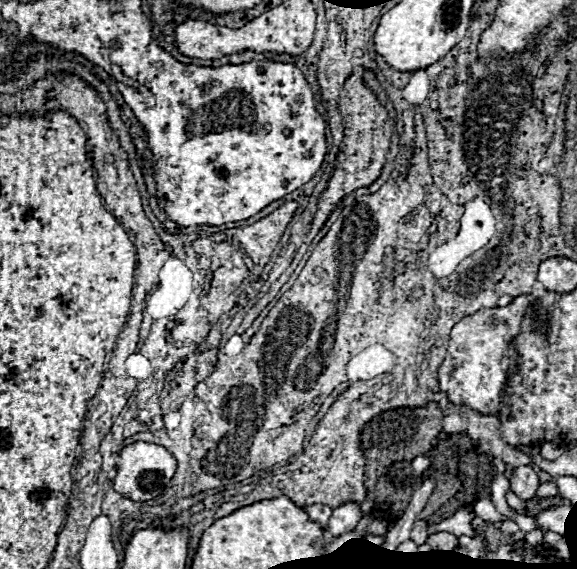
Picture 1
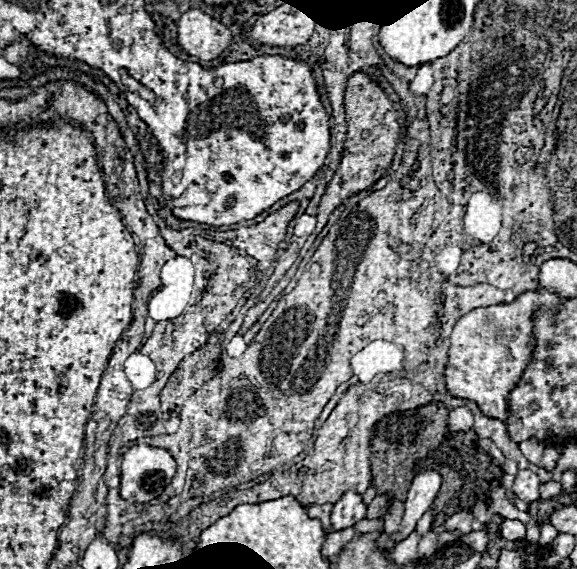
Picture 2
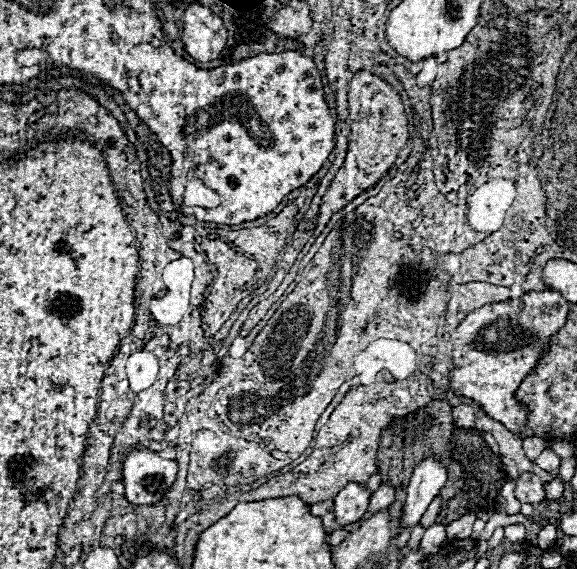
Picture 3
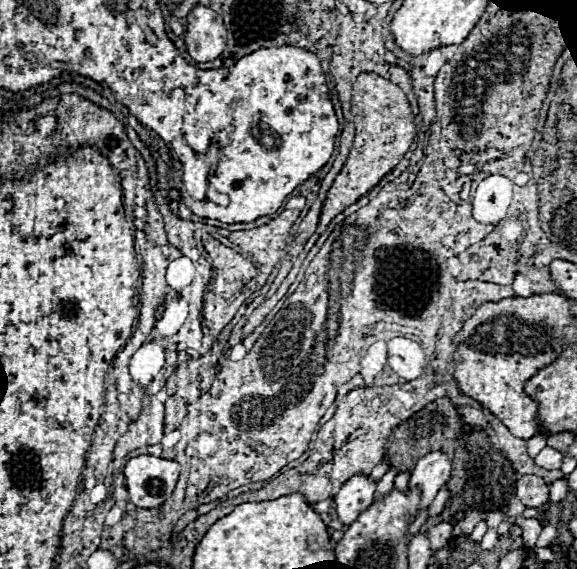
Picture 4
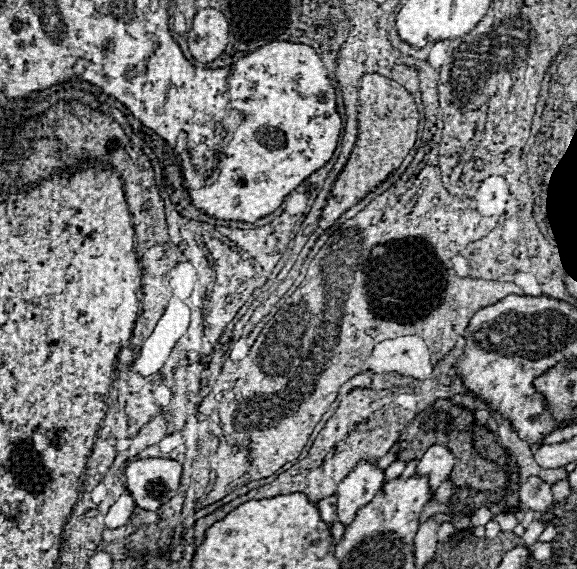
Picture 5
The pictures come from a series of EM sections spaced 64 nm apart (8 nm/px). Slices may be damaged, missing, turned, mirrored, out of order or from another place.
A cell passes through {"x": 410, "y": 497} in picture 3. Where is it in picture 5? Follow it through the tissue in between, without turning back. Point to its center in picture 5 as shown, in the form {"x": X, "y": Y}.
{"x": 437, "y": 463}

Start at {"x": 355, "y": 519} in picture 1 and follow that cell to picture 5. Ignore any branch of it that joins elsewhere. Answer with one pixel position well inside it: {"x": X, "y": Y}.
{"x": 358, "y": 488}

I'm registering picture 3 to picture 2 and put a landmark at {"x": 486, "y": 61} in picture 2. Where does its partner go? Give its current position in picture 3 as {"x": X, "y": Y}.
{"x": 486, "y": 61}

